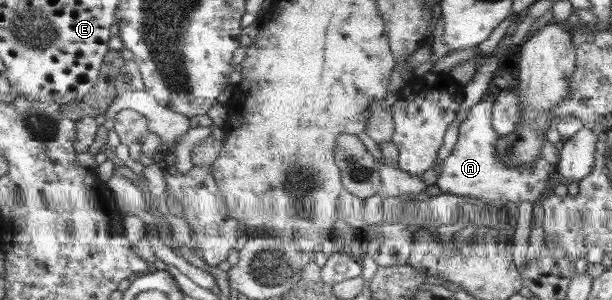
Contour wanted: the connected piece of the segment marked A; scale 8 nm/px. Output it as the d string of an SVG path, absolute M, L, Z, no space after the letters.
M484 93L481 99L470 106L462 123L457 126L457 139L451 154L443 160L441 174L435 185L442 193L454 194L457 197L467 196L481 200L483 203L498 201L533 202L542 194L546 180L549 180L550 163L541 157L529 165L511 167L502 162L502 156L497 149L500 135L492 127L493 101L491 93Z

